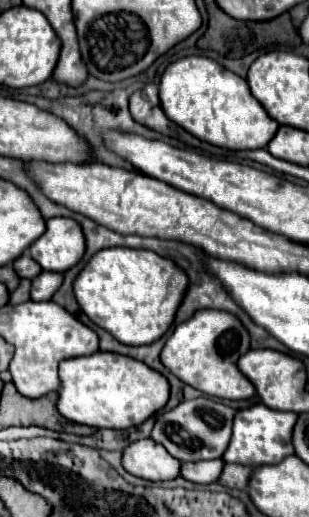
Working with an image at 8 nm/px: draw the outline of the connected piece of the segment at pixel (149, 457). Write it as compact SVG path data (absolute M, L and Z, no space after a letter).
M140 439L126 447L122 465L128 473L148 481L168 481L180 477L180 461L164 445L152 439Z

